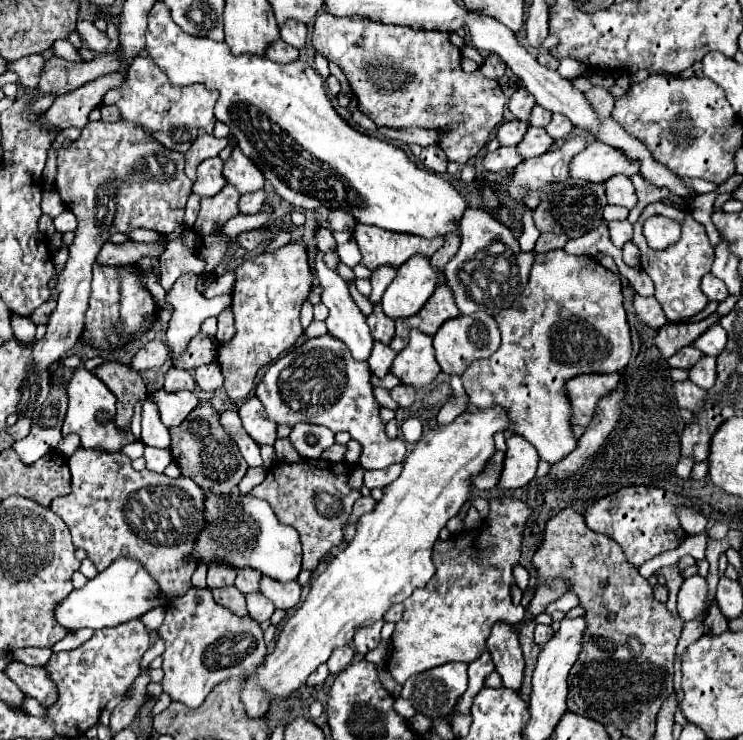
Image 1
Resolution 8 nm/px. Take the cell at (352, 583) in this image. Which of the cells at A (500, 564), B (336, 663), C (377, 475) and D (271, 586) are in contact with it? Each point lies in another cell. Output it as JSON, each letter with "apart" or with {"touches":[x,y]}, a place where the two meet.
{"A":{"touches":[429,578]},"B":{"touches":[335,649]},"C":{"touches":[395,478]},"D":{"touches":[299,602]}}

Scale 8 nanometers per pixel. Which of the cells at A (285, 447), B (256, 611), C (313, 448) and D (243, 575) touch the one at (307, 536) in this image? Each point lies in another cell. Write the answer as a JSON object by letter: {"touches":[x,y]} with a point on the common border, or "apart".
{"A":{"touches":[290,461]},"B":"apart","C":{"touches":[311,458]},"D":"apart"}

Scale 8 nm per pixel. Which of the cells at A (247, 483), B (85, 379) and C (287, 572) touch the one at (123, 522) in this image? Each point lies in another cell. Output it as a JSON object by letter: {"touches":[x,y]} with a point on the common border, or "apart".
{"A":"apart","B":{"touches":[98,450]},"C":{"touches":[202,529]}}

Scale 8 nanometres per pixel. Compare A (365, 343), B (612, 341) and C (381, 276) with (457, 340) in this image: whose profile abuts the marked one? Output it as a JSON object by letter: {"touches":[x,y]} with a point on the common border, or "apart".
{"A":"apart","B":{"touches":[494,353]},"C":"apart"}

